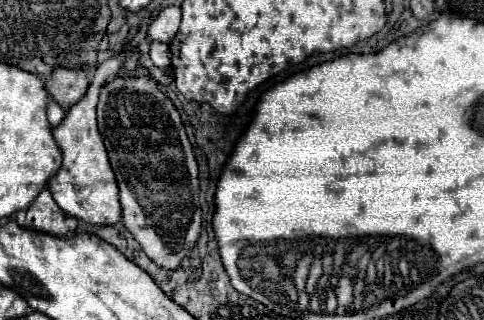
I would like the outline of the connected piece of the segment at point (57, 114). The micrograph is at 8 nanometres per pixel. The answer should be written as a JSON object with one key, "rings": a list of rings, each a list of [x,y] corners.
{"rings":[[[52,98],[48,100],[48,110],[46,110],[46,114],[48,114],[48,122],[50,122],[52,126],[58,126],[60,120],[64,118],[64,110],[62,110]]]}

